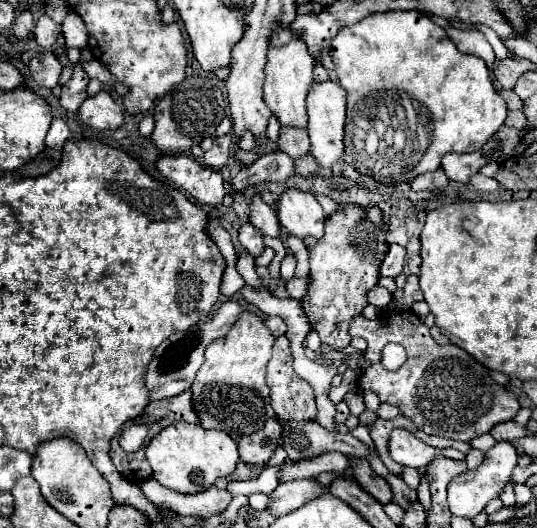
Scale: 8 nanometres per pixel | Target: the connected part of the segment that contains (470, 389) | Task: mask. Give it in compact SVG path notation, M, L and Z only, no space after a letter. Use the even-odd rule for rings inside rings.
M392 311L374 321L358 315L350 323L350 335L364 337L368 343L364 357L370 365L358 375L362 391L370 389L382 403L396 405L404 417L412 419L428 435L470 443L474 437L490 433L496 423L516 417L520 409L516 395L492 383L486 367L456 345L438 345L422 319L412 311ZM388 343L400 343L408 355L406 363L396 371L382 365L380 353Z

